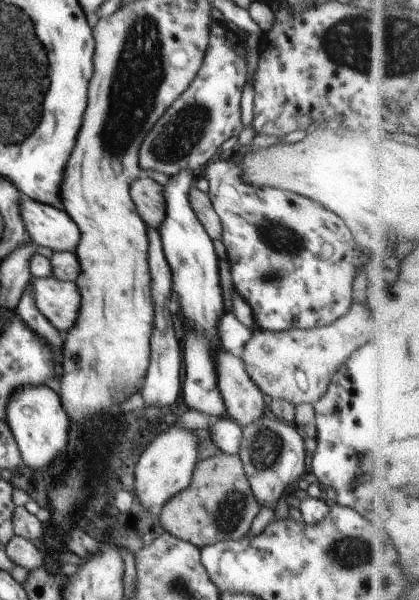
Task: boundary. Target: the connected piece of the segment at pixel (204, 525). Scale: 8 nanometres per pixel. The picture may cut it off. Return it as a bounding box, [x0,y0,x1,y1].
[159,452,260,549]

